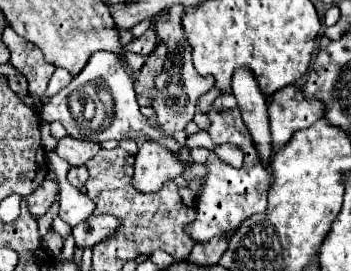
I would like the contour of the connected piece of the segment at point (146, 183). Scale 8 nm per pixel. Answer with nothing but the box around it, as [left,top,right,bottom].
[135,141,185,193]

